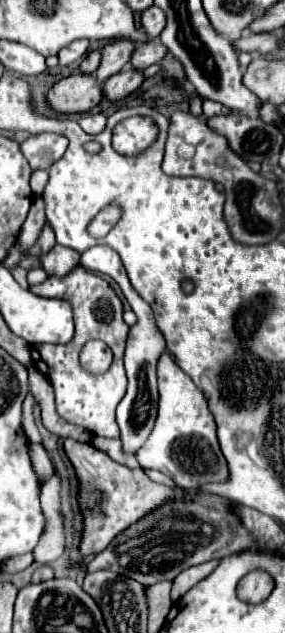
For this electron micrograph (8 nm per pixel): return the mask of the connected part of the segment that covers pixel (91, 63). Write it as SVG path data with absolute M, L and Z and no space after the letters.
M93 50L93 52L81 62L81 72L93 74L93 72L99 68L99 62L101 62L101 50Z

